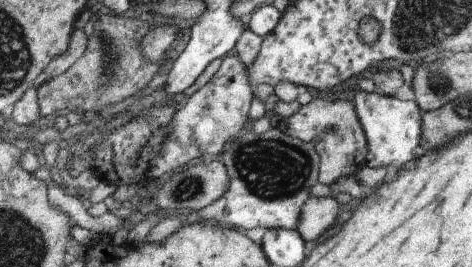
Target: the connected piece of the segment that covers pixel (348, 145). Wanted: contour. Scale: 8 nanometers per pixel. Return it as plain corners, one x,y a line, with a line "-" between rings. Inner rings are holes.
313,98
307,105
302,105
294,116
281,120
277,128
304,142
315,144
321,158
319,181
325,185
363,170
364,158
367,158
367,137
354,102
-
328,128
334,128
334,132
328,132

